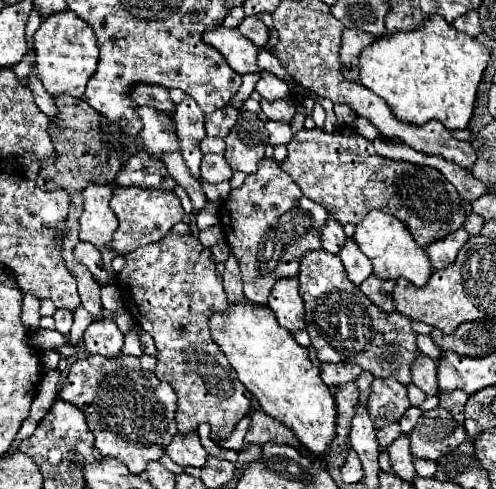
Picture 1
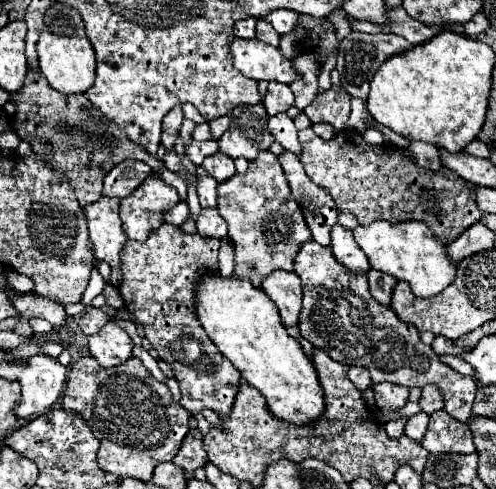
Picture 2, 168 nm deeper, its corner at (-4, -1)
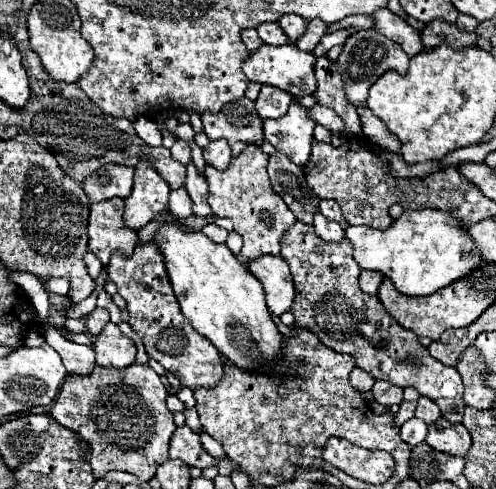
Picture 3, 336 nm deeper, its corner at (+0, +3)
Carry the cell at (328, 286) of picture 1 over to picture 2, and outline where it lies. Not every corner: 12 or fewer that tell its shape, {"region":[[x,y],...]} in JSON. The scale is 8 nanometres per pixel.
{"region":[[308,240],[300,334],[374,384],[436,384],[470,420],[476,382]]}

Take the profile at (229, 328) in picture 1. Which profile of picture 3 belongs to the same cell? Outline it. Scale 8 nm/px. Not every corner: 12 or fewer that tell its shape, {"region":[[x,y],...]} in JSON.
{"region":[[164,218],[154,234],[182,314],[258,368],[284,336],[224,244]]}

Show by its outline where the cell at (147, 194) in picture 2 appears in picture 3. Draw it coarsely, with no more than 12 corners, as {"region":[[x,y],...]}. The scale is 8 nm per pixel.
{"region":[[140,160],[124,222],[140,230],[168,210],[170,186]]}

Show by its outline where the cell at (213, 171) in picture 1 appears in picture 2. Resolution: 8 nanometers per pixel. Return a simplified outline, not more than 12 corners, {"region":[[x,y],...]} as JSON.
{"region":[[216,152],[202,162],[202,168],[224,182],[236,174],[234,160]]}

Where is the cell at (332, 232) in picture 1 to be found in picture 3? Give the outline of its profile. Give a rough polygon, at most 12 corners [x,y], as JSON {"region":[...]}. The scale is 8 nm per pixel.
{"region":[[282,152],[268,160],[274,192],[312,224],[320,198]]}

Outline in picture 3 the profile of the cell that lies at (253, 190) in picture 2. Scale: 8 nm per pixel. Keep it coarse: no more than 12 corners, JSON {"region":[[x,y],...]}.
{"region":[[248,144],[206,166],[212,214],[230,218],[244,264],[278,256],[296,222],[272,190],[268,154]]}

